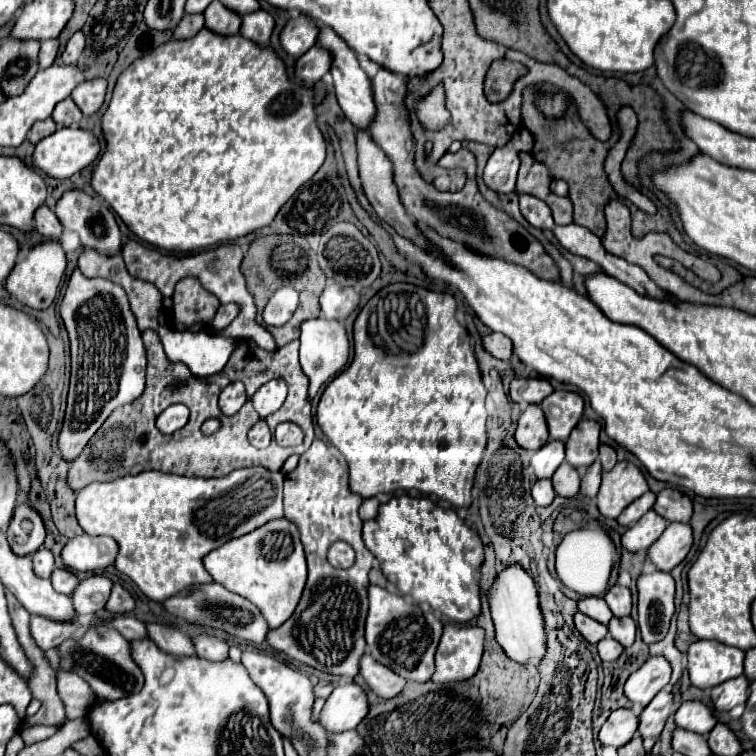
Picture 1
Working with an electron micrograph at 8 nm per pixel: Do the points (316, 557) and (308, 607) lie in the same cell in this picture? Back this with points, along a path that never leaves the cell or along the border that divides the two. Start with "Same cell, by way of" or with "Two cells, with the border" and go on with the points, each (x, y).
Same cell, by way of (313, 609)

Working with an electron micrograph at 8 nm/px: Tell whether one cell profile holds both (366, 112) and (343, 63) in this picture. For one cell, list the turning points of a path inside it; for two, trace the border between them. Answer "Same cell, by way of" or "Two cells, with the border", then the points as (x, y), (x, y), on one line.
Same cell, by way of (368, 107)

